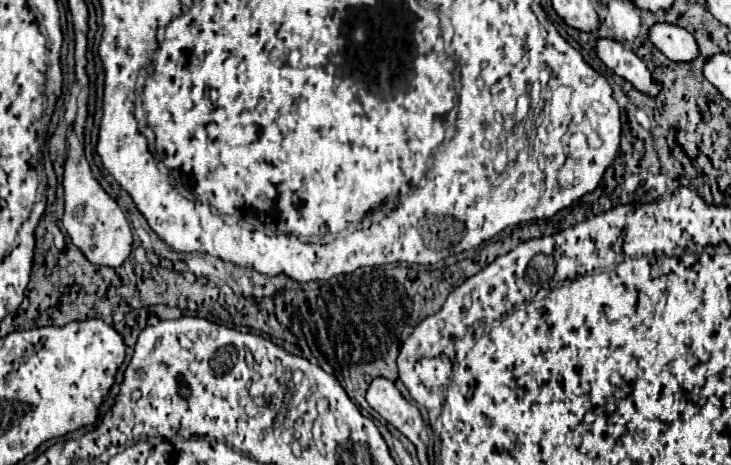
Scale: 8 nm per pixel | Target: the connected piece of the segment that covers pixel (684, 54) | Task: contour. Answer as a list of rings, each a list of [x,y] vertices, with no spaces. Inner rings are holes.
[[[657,22],[649,28],[649,40],[673,62],[691,62],[697,56],[695,38],[681,26]]]

